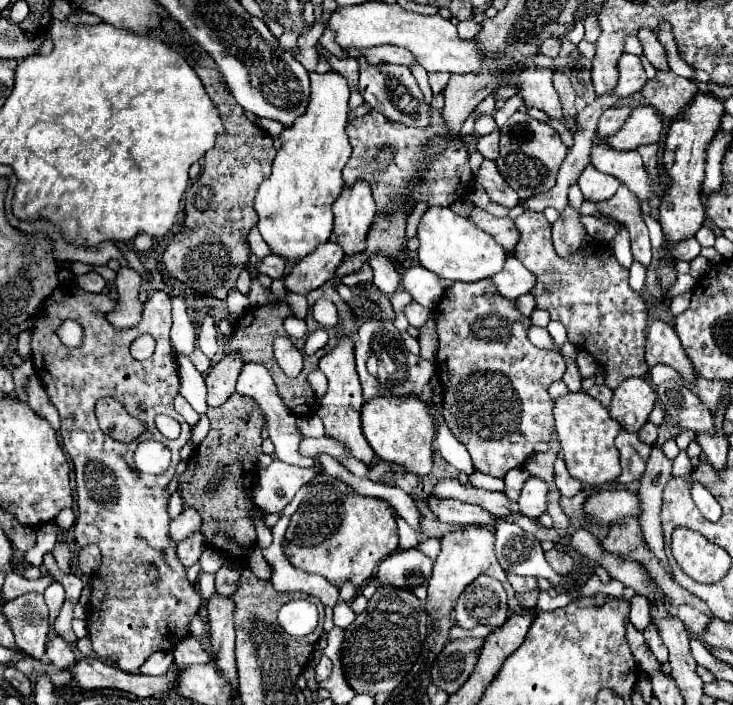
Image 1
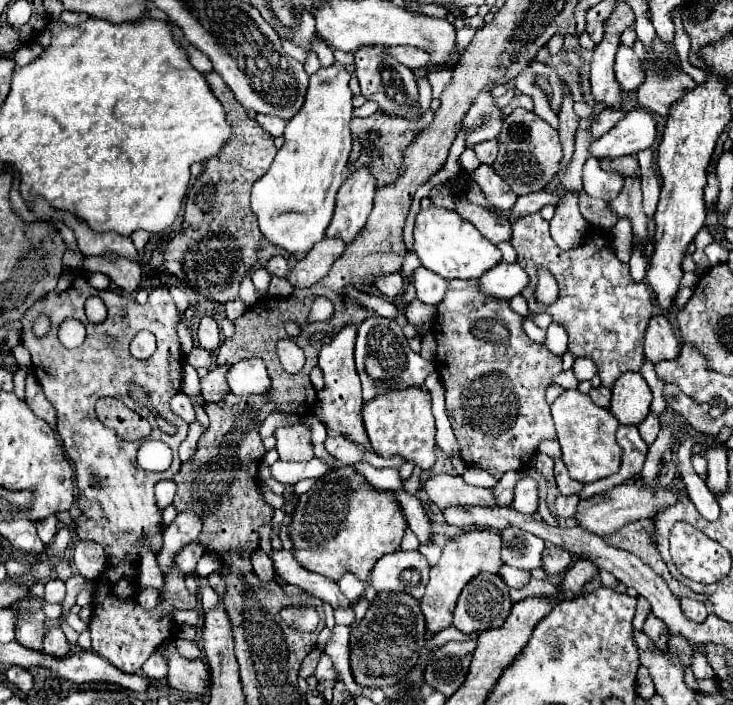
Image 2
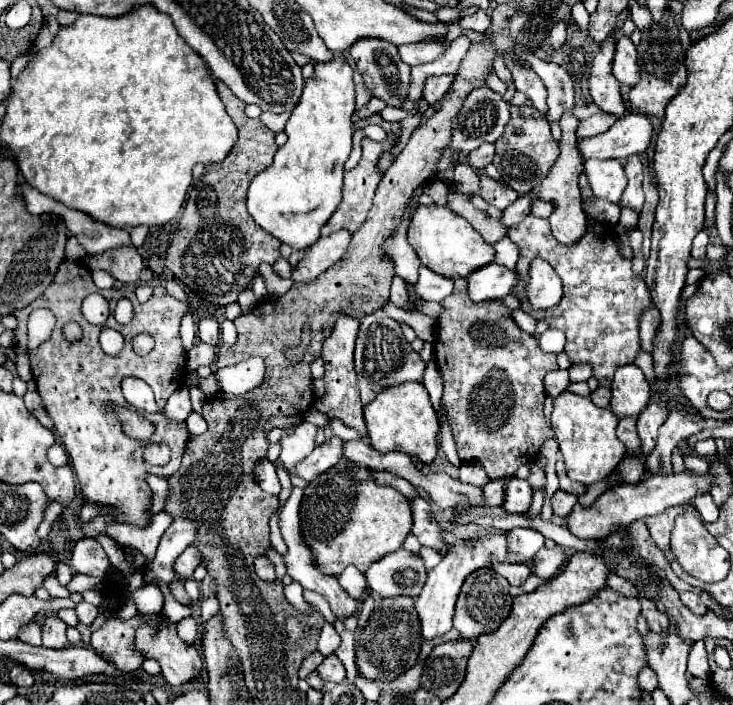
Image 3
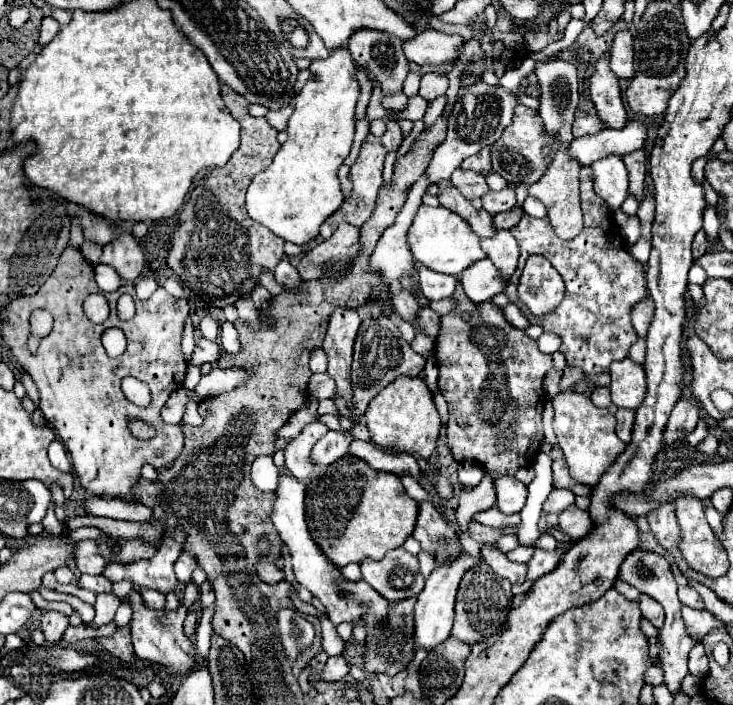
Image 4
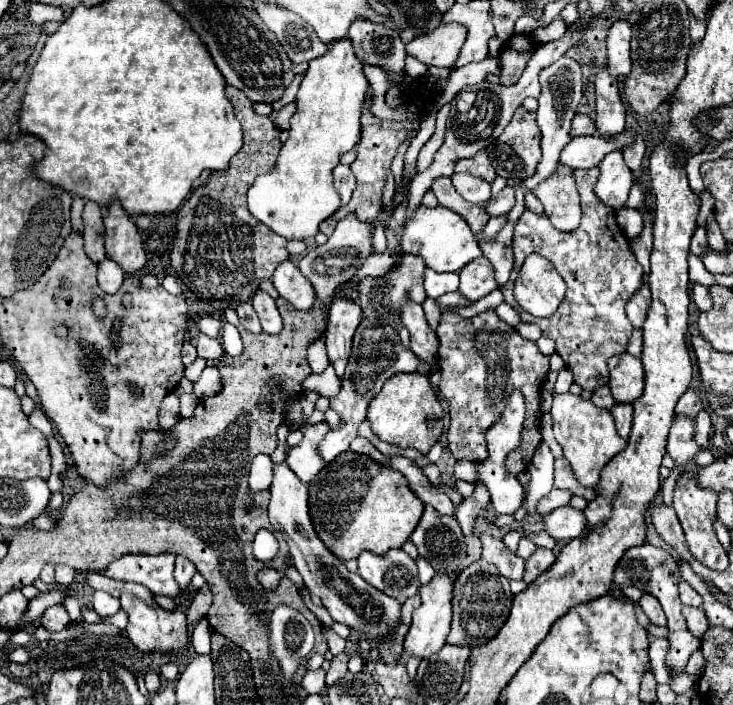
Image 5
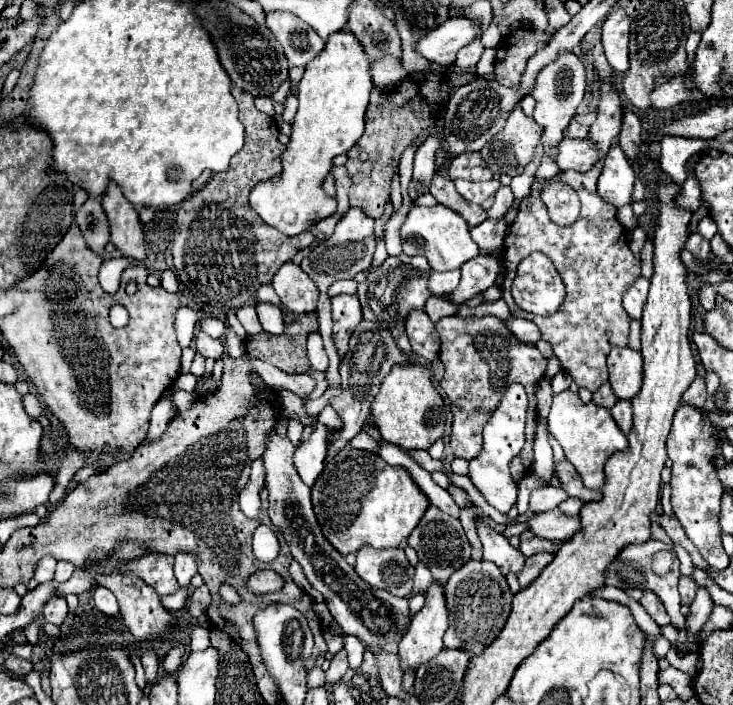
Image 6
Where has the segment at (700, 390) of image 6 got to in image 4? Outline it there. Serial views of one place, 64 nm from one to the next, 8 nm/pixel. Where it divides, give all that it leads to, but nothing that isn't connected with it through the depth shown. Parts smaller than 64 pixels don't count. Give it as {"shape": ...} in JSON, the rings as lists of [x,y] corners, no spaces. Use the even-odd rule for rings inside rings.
{"shape":[[[680,400],[668,418],[668,424],[664,426],[664,444],[660,452],[664,452],[674,444],[674,438],[678,438],[678,430],[686,430],[686,434],[690,434],[696,428],[698,420],[700,420],[700,408],[696,406],[696,402]]]}

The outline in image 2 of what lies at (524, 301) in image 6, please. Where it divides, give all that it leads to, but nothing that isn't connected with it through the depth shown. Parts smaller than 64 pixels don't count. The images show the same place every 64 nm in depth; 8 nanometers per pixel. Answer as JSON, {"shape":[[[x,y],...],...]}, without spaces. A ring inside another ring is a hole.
{"shape":[[[540,270],[540,300],[544,304],[552,304],[554,298],[558,298],[558,284],[550,278],[552,276],[546,270]]]}

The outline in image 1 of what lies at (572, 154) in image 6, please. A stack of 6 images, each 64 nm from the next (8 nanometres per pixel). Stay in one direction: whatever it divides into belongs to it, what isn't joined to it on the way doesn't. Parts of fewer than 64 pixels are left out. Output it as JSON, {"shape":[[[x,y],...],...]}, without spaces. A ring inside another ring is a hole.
{"shape":[[[640,106],[630,114],[630,118],[618,134],[606,138],[606,144],[610,144],[616,150],[636,150],[642,144],[658,142],[662,126],[664,120],[658,112],[654,112],[652,106]]]}

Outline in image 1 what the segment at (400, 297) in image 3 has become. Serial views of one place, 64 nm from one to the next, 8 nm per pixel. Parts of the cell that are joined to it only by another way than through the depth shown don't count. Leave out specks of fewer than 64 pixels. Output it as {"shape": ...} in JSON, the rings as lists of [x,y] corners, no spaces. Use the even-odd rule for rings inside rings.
{"shape":[[[384,254],[370,256],[370,266],[374,270],[374,288],[384,294],[392,294],[400,286],[400,274],[396,266]]]}

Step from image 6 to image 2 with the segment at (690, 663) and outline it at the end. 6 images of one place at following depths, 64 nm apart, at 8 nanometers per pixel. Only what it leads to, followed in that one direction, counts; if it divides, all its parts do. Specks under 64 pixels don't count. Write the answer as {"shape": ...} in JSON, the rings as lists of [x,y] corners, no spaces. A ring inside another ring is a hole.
{"shape":[[[698,650],[694,652],[692,672],[694,672],[694,676],[696,676],[698,680],[702,680],[702,678],[714,678],[714,670],[712,670],[712,666],[706,662],[706,658],[704,658],[704,656],[700,656],[700,654],[698,654]]]}

